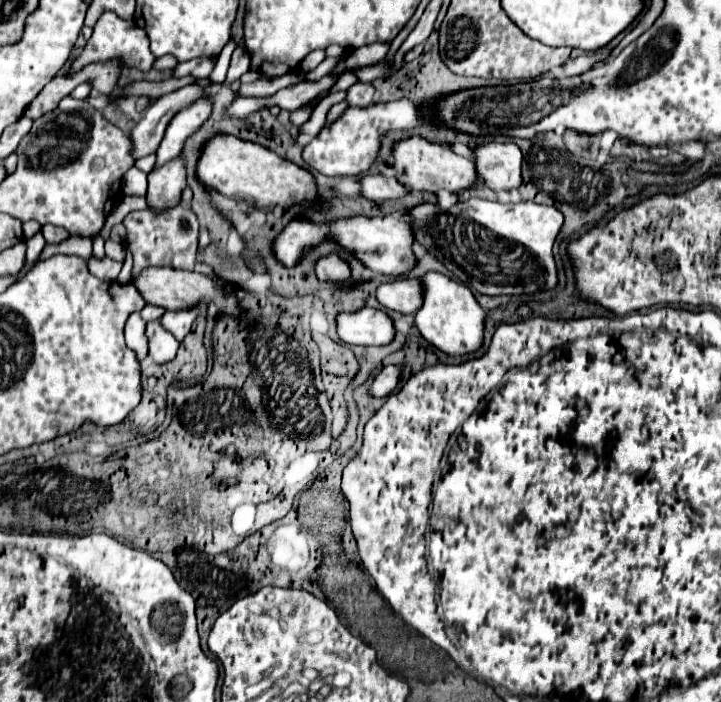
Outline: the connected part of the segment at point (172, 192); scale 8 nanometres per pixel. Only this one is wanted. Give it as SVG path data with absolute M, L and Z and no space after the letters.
M176 157L176 159L168 161L166 165L154 169L148 175L148 203L150 203L150 209L174 207L176 203L180 203L184 187L186 187L186 163L180 157Z

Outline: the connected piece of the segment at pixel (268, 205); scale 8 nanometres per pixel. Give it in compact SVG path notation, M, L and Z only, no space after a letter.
M216 135L206 143L198 161L198 177L210 189L238 203L256 205L260 211L270 211L274 205L308 205L318 199L314 177L306 169L294 165L292 161L284 161L282 157L264 149L258 143L242 141L232 135Z

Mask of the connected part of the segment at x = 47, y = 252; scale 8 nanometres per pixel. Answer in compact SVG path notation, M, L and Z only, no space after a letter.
M70 235L68 239L64 239L64 241L56 243L56 245L46 243L46 247L42 249L38 261L48 259L48 257L58 255L58 253L62 253L62 255L78 255L78 257L82 257L82 259L88 259L88 257L92 255L92 239L90 239L90 237Z

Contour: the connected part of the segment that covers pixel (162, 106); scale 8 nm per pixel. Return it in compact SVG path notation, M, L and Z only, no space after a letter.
M186 85L178 91L172 91L160 99L156 99L150 107L146 107L142 118L132 129L130 141L132 141L132 157L140 159L144 155L156 153L164 131L168 127L168 121L184 107L190 105L200 97L198 85Z

